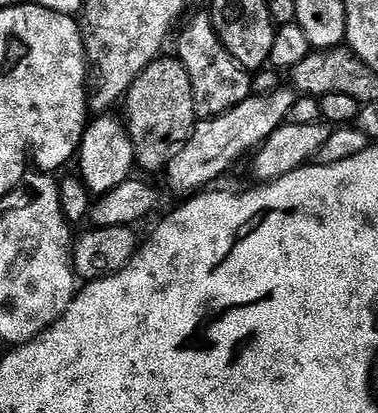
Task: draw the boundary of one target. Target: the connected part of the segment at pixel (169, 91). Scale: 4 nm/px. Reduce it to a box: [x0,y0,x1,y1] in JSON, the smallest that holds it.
[126,55,198,170]

